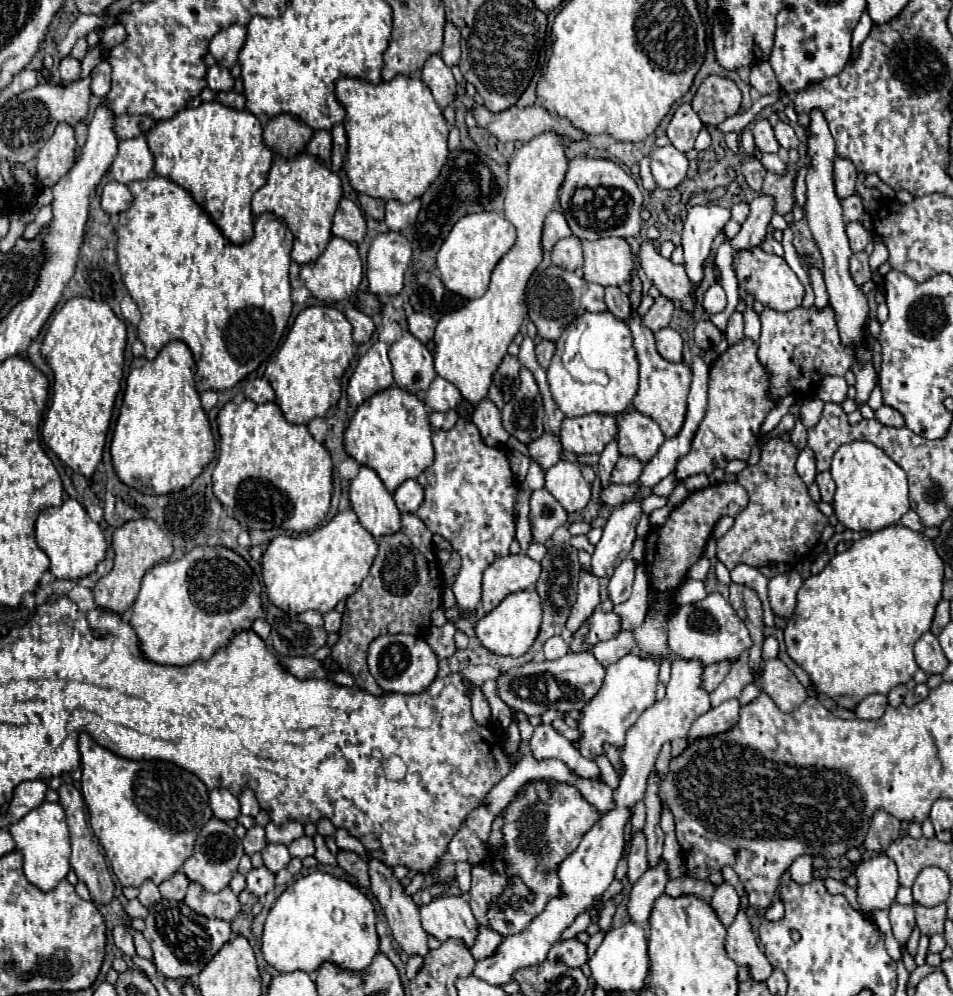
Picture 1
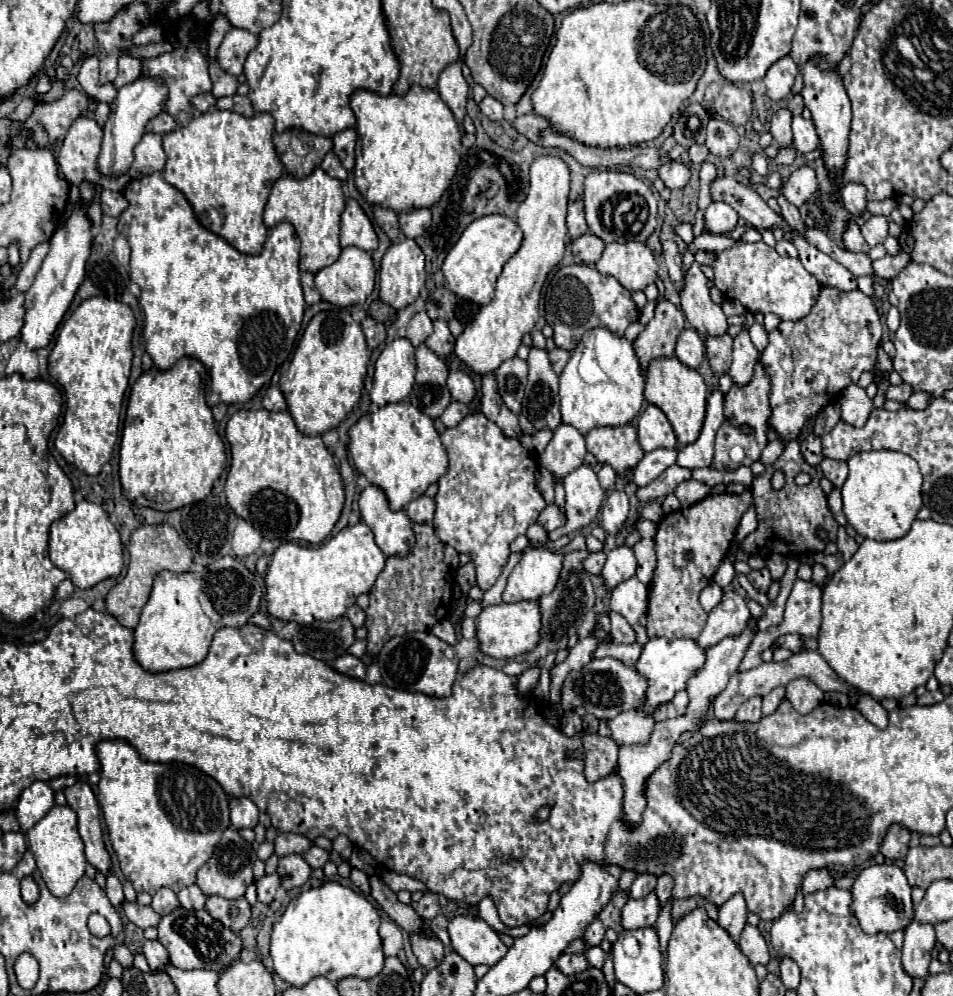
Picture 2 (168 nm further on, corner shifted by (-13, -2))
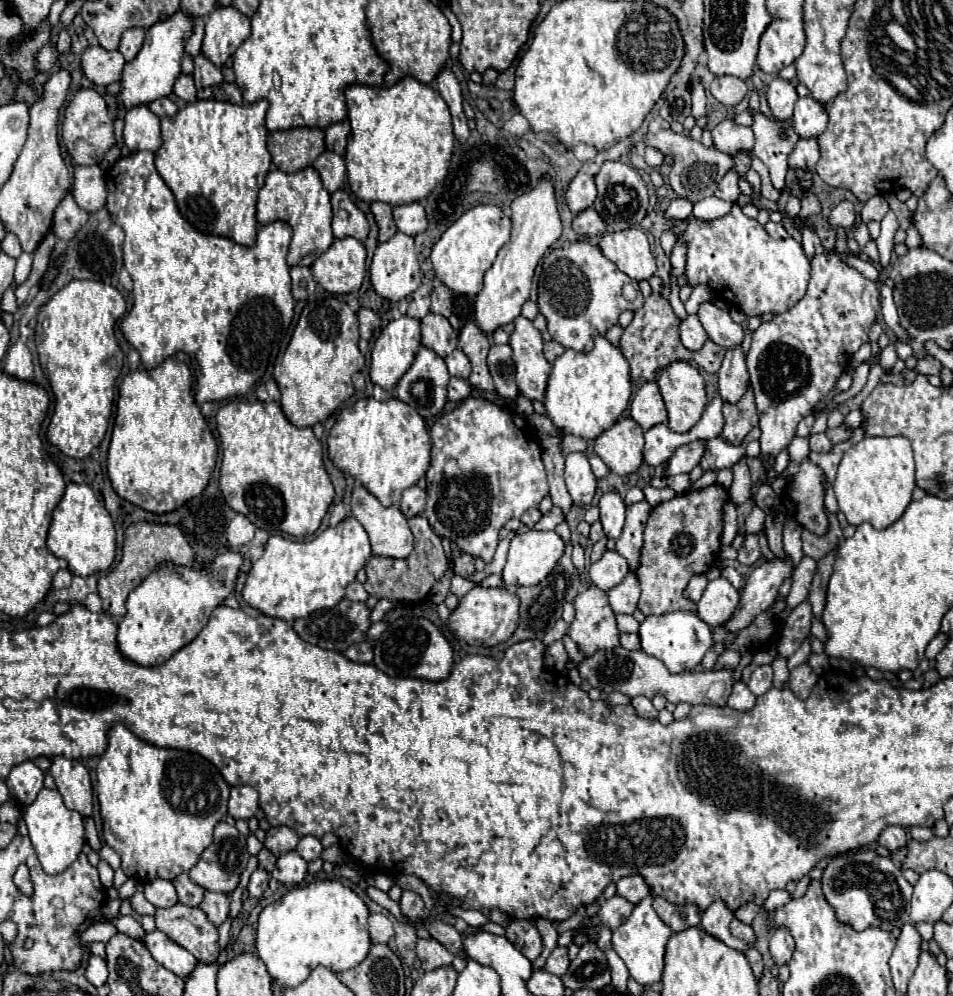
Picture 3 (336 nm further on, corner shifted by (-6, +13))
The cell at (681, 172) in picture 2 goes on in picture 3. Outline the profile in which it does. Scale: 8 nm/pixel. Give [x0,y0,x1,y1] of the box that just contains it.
[645,147,665,167]

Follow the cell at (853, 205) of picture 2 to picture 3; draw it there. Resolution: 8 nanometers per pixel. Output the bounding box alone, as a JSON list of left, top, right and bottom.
[829,199,855,227]

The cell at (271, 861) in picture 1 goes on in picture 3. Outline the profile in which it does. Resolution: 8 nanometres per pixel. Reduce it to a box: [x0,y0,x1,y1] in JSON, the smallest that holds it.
[271,851,307,883]

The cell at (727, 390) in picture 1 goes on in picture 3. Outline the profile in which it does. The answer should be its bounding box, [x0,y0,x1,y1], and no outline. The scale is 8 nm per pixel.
[721,385,759,445]

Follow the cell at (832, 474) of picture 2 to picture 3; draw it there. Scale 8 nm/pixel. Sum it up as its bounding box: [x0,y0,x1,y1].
[809,433,833,453]

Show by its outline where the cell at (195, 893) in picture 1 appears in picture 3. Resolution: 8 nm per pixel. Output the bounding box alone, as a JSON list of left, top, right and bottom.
[199,891,231,927]

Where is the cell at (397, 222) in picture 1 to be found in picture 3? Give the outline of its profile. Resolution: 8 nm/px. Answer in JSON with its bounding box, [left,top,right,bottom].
[393,201,425,237]

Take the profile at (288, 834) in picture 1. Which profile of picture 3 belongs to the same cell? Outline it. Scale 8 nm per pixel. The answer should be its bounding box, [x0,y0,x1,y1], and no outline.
[265,827,299,855]

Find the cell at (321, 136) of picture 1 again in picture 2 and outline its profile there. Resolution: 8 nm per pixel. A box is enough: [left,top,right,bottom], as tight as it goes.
[320,152,346,182]

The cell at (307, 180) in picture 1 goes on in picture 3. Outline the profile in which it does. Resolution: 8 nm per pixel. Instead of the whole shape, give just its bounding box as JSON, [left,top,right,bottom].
[257,167,333,267]

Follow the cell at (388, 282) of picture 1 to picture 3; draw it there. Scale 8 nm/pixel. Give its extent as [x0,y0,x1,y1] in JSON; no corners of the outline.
[369,231,421,301]

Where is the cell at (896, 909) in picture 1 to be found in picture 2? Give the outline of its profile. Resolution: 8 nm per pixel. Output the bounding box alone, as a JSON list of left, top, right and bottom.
[902,922,936,980]

